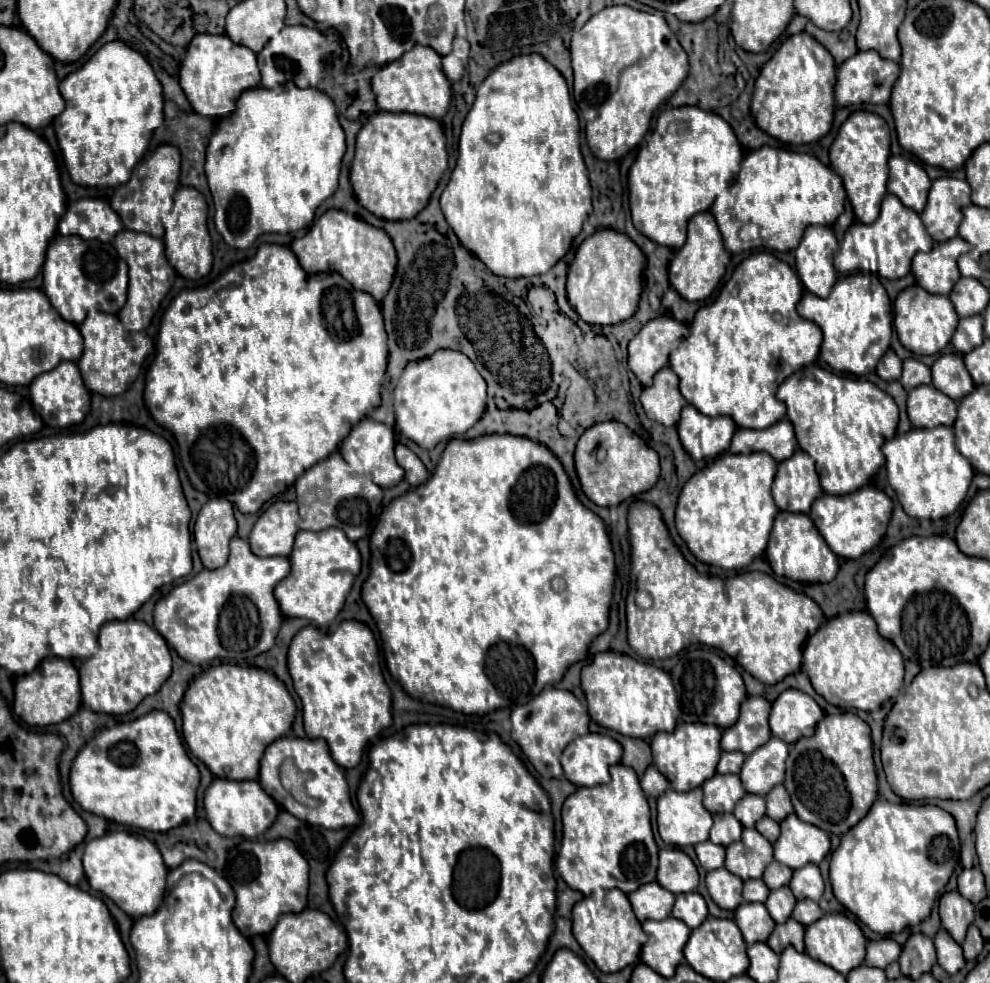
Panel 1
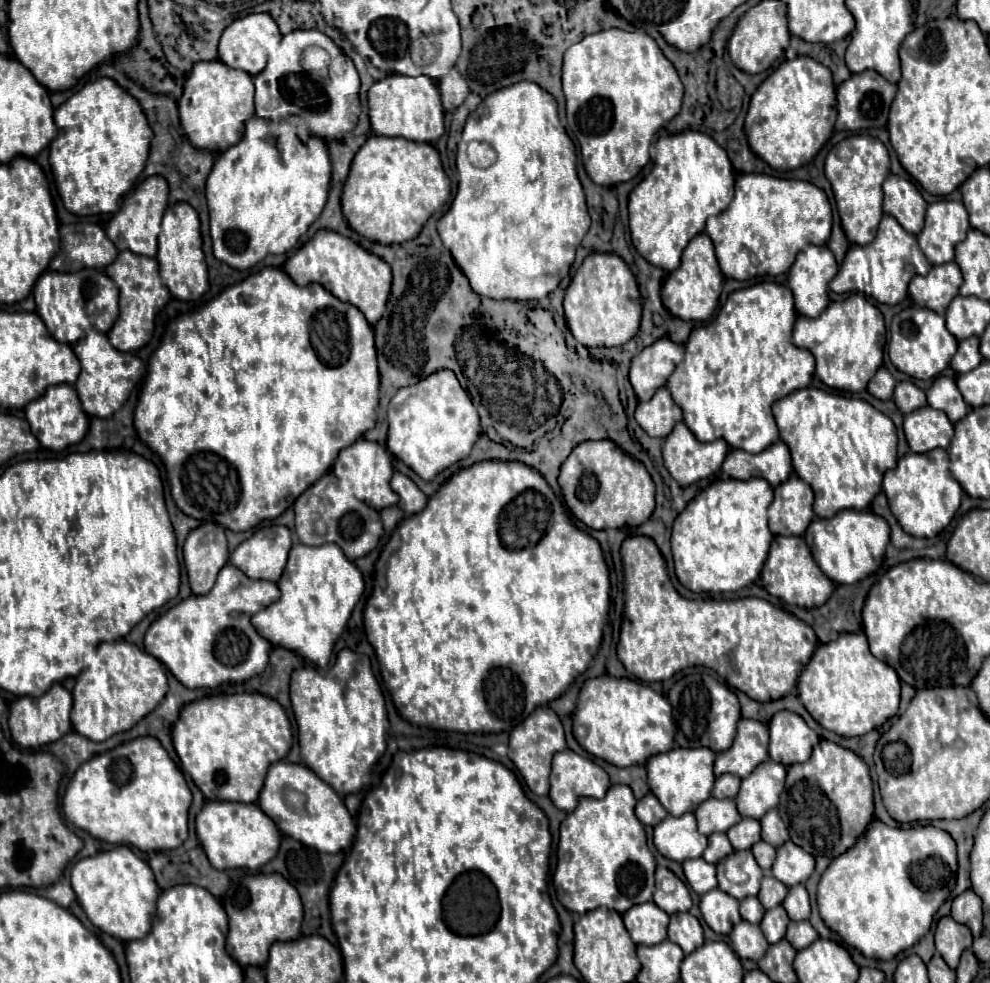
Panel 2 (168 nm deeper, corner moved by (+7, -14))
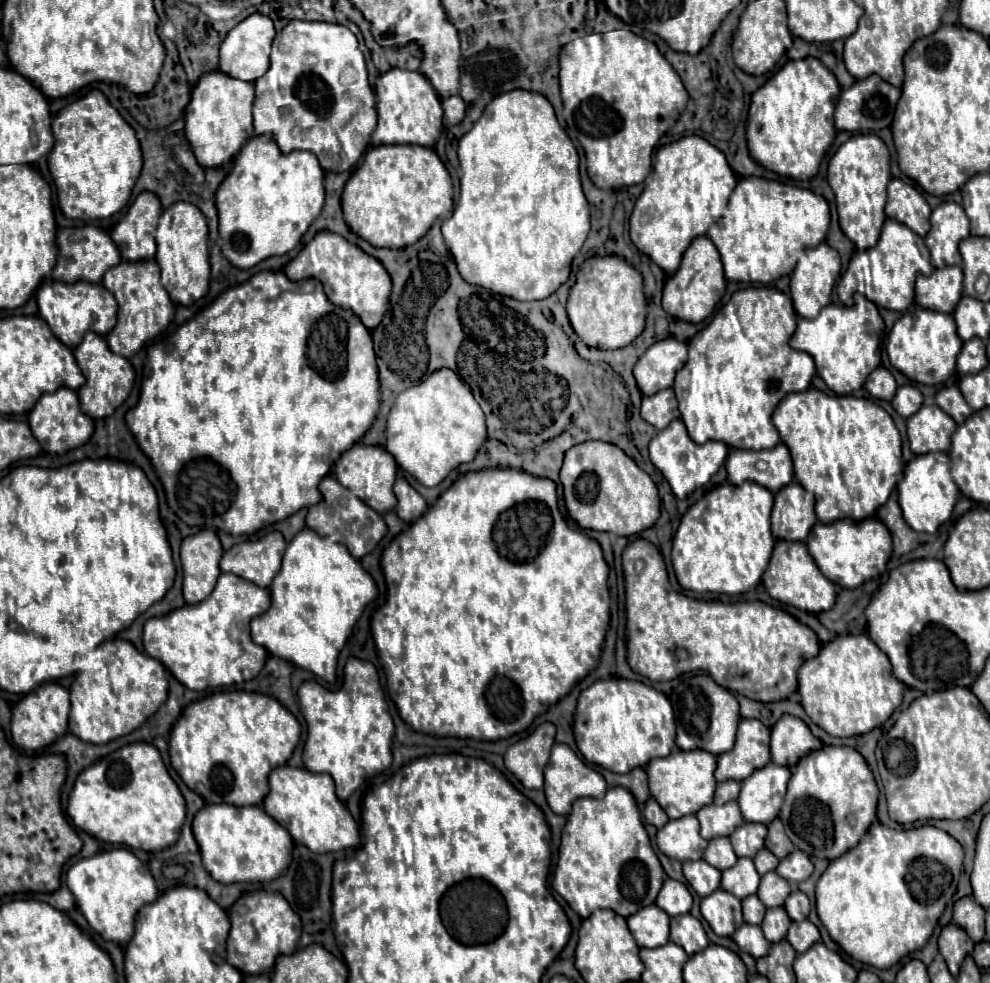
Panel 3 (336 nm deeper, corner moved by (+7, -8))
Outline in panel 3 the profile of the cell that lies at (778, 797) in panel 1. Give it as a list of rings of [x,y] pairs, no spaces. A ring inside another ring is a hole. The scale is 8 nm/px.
[[[773,819],[769,825],[767,825],[769,833],[767,833],[767,839],[765,839],[765,847],[777,857],[777,859],[783,859],[787,853],[793,851],[793,845],[789,841],[789,837],[785,835],[785,829],[783,829],[783,823],[779,819]]]

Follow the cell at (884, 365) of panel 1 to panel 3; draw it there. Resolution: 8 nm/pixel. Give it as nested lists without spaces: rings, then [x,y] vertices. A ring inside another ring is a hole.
[[[877,367],[869,377],[867,377],[867,383],[865,383],[865,389],[877,397],[877,399],[885,399],[885,401],[891,401],[893,395],[895,395],[895,377],[885,369],[885,367]]]

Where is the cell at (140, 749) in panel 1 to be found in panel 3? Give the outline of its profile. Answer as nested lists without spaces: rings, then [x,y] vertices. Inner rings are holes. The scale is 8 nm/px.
[[[131,743],[83,769],[69,795],[67,815],[73,823],[105,843],[119,843],[143,851],[173,845],[185,821],[185,799],[171,779],[153,743]]]

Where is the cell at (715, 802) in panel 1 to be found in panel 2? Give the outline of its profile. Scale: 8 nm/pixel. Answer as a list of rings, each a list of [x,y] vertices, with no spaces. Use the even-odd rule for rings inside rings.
[[[709,797],[707,801],[703,801],[697,807],[695,817],[697,817],[699,831],[703,835],[727,833],[727,829],[731,829],[743,819],[733,799],[715,799],[715,797]]]

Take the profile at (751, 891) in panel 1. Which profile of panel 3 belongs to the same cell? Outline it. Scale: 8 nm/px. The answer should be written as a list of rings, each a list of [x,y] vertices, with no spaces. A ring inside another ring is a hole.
[[[749,895],[743,899],[743,919],[747,923],[753,923],[753,925],[759,925],[763,921],[763,915],[765,915],[765,905],[761,903],[761,899],[757,895]]]

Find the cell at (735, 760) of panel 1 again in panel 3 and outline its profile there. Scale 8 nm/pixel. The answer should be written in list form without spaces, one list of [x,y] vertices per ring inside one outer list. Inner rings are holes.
[[[721,781],[717,783],[717,791],[715,791],[715,805],[723,805],[727,801],[733,801],[737,799],[737,793],[739,793],[741,785],[739,781]]]

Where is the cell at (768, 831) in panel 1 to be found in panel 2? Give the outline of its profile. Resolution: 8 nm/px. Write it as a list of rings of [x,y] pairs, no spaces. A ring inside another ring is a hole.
[[[759,841],[759,843],[755,843],[755,845],[753,845],[751,853],[753,853],[753,857],[755,857],[757,865],[763,869],[763,873],[769,873],[769,871],[771,871],[771,867],[773,867],[775,855],[777,855],[775,847],[769,847],[769,843]]]

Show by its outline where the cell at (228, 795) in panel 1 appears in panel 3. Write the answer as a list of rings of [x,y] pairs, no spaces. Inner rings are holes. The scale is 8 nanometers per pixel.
[[[209,803],[195,815],[193,835],[199,843],[205,869],[221,883],[271,881],[279,877],[291,861],[293,839],[259,805],[235,807]]]

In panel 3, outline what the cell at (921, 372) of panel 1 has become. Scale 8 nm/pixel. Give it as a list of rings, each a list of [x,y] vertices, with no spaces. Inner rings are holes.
[[[903,385],[897,389],[891,405],[895,407],[895,411],[901,415],[901,417],[909,417],[913,413],[917,413],[917,409],[921,407],[923,403],[923,395],[917,387],[913,385]]]

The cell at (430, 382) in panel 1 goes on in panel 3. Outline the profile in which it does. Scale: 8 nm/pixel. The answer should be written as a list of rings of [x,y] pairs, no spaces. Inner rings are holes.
[[[439,369],[421,383],[401,391],[389,411],[385,433],[385,449],[401,469],[425,487],[439,485],[451,469],[471,461],[487,439],[485,415],[479,403],[451,369]]]

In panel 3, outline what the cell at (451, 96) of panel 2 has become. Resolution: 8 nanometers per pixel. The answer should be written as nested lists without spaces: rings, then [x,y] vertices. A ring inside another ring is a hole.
[[[451,95],[447,99],[441,101],[443,105],[443,113],[445,113],[445,123],[447,125],[455,125],[463,119],[465,115],[465,101],[461,99],[461,95]]]

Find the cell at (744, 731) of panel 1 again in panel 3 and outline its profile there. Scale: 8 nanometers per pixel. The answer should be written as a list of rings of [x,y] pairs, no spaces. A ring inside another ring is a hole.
[[[741,719],[735,747],[717,757],[715,779],[743,781],[753,769],[759,769],[769,761],[769,729],[759,719]]]

